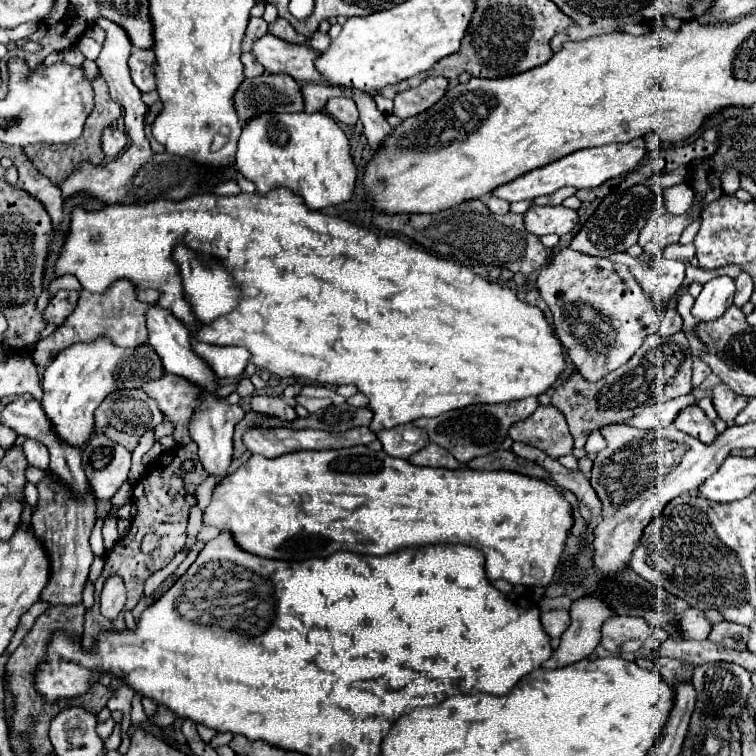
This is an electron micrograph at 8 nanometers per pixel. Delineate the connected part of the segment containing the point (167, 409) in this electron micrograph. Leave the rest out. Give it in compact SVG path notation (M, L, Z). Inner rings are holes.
M164 374L164 378L146 382L142 390L158 402L158 408L162 410L164 418L174 424L172 436L176 444L190 444L192 440L188 436L188 418L196 408L198 388L180 376Z

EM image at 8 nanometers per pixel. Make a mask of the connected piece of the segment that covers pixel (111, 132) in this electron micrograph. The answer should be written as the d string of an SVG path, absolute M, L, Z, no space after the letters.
M108 128L102 134L102 150L106 156L118 156L126 146L126 134L118 128Z

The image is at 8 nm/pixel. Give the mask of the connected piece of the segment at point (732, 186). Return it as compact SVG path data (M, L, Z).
M726 166L722 176L720 176L720 182L722 182L722 190L728 192L728 194L734 194L738 188L740 188L740 182L738 182L738 172L732 168L732 166Z

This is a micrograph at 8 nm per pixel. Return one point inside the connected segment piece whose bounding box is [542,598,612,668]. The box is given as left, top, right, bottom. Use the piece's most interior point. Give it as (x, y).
(578, 642)

